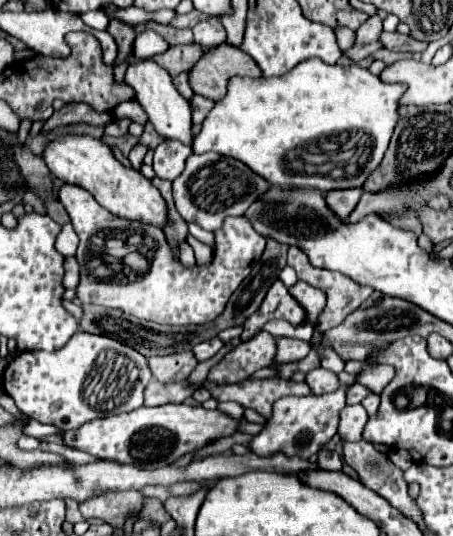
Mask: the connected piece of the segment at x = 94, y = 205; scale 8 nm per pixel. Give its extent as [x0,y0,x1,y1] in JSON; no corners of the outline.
[58,184,128,264]

